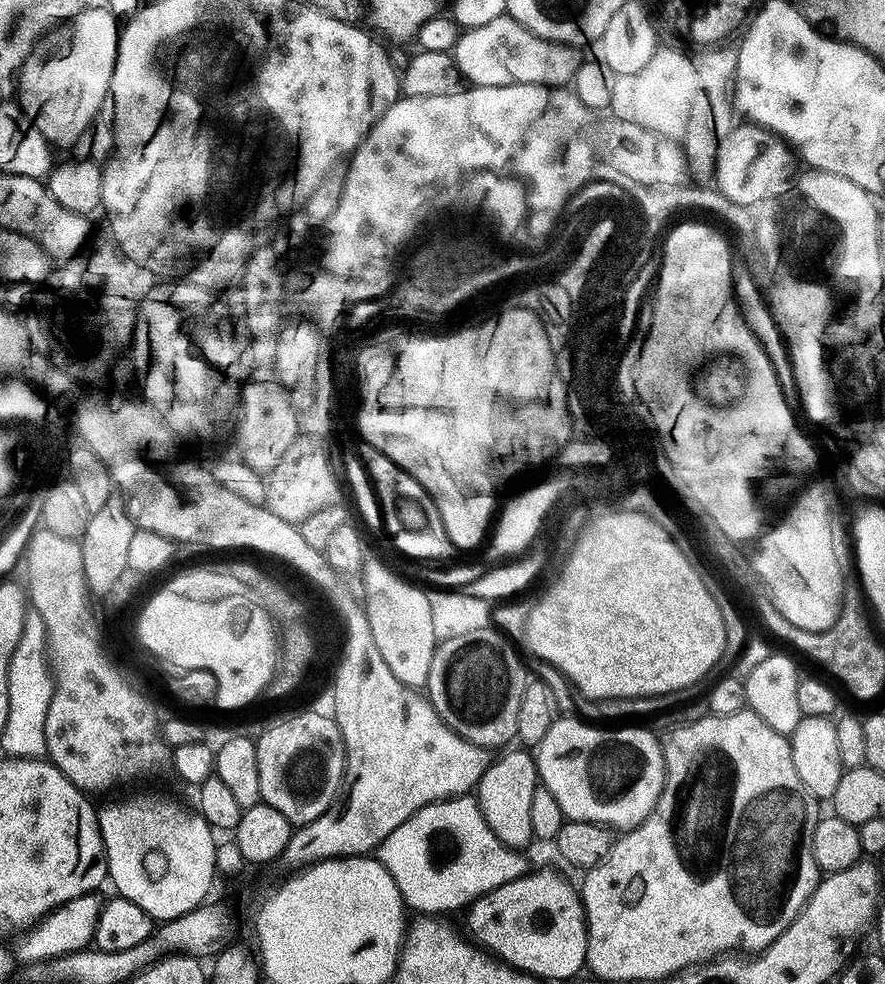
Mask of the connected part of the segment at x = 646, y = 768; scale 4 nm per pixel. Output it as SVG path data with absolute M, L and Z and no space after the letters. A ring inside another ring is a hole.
M557 718L550 730L546 730L546 738L535 745L539 783L558 798L558 806L562 806L567 819L594 822L613 830L638 827L654 810L664 789L661 741L644 728L593 726L583 719L575 719ZM596 756L616 756L616 764L588 764ZM620 756L624 756L624 764L620 764Z

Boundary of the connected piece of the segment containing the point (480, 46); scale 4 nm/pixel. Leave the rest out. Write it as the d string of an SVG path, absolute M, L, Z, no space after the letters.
M505 14L494 18L494 22L486 22L486 26L461 31L450 56L456 59L456 68L468 79L467 83L477 88L542 84L546 88L559 89L575 77L576 69L582 63L582 57L571 46L568 42L544 40L521 28L511 16Z

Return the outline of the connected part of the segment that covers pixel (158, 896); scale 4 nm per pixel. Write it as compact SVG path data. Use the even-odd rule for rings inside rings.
M136 794L122 800L108 802L103 807L100 806L97 811L97 822L99 824L100 837L103 840L104 856L107 858L108 878L113 882L116 892L127 898L128 901L134 902L135 905L141 906L152 919L158 922L167 922L183 913L199 907L209 896L210 888L214 878L216 878L216 845L217 837L210 828L209 824L200 816L195 809L189 810L180 802L168 798L162 794Z

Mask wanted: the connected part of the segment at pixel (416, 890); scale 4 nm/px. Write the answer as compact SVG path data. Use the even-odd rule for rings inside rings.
M475 795L454 796L450 800L440 800L437 804L427 804L418 810L390 838L381 842L378 859L382 866L394 878L405 905L416 914L448 914L467 909L479 896L494 891L506 882L516 880L529 871L530 865L523 860L519 851L507 848L500 839L486 826L486 818L480 809Z

